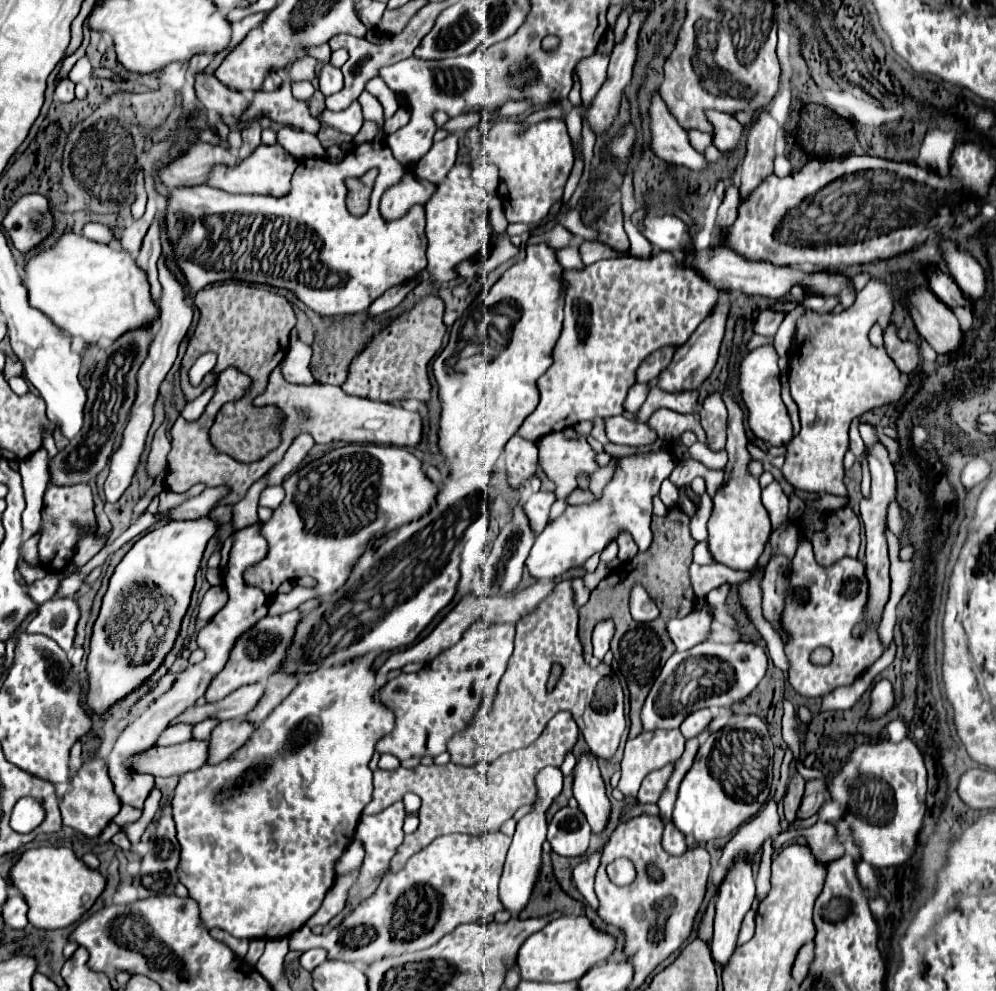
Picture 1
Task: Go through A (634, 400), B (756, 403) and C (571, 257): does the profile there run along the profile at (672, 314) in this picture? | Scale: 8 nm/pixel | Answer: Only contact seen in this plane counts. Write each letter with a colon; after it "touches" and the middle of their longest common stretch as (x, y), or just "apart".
A: touches (626, 395)
B: apart
C: touches (573, 268)

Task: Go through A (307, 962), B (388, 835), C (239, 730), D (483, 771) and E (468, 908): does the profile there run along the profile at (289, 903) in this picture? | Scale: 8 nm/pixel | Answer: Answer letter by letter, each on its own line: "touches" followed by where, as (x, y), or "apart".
A: apart
B: touches (356, 826)
C: touches (234, 751)
D: touches (371, 793)
E: touches (296, 930)

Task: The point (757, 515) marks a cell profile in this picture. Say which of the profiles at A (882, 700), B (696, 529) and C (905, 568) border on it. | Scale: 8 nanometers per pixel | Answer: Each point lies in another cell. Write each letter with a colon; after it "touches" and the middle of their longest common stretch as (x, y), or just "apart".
A: apart
B: touches (708, 519)
C: apart

